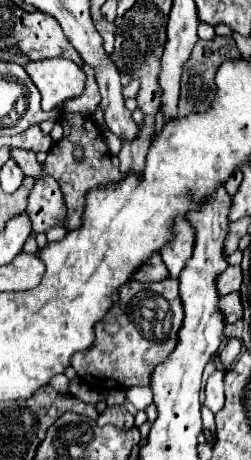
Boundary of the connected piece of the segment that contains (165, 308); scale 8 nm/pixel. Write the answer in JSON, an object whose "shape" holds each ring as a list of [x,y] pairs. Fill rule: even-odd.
{"shape":[[[179,280],[127,282],[119,288],[119,298],[109,308],[105,320],[95,324],[95,342],[71,358],[71,368],[85,384],[99,392],[113,388],[149,386],[151,374],[177,346],[177,332],[183,324],[183,304],[179,298]]]}

